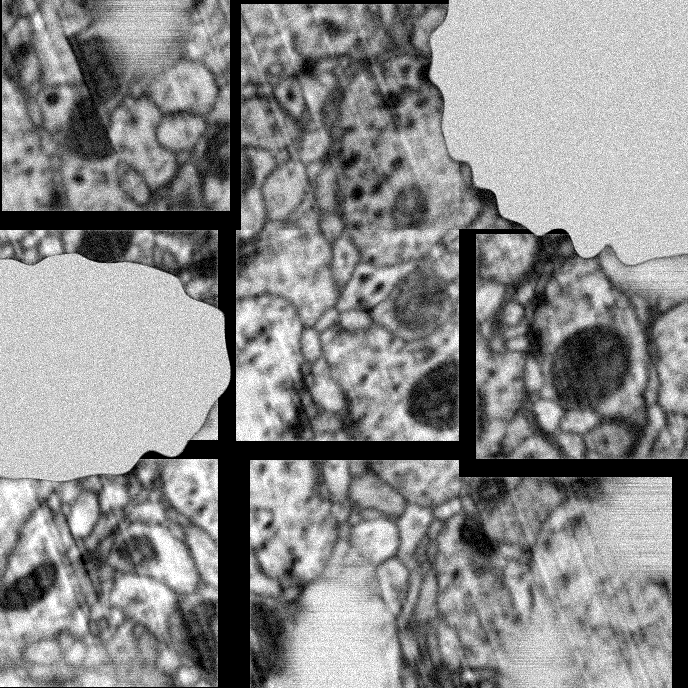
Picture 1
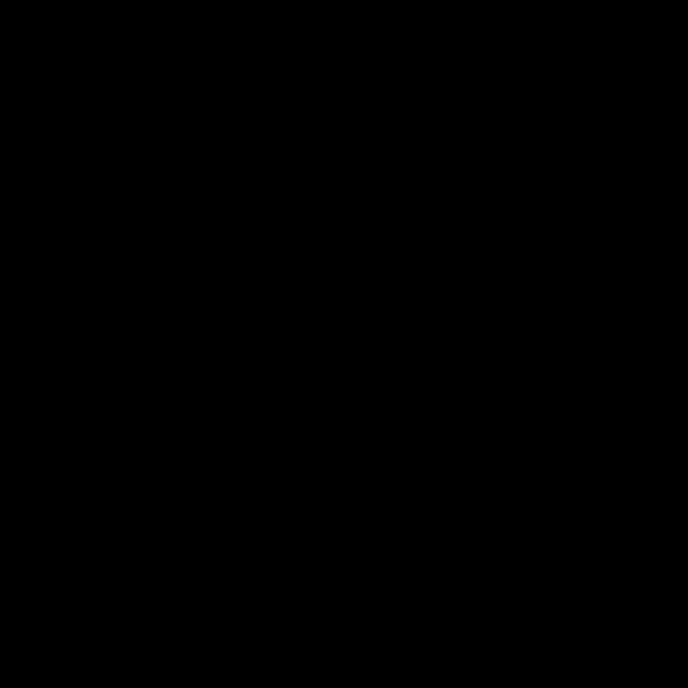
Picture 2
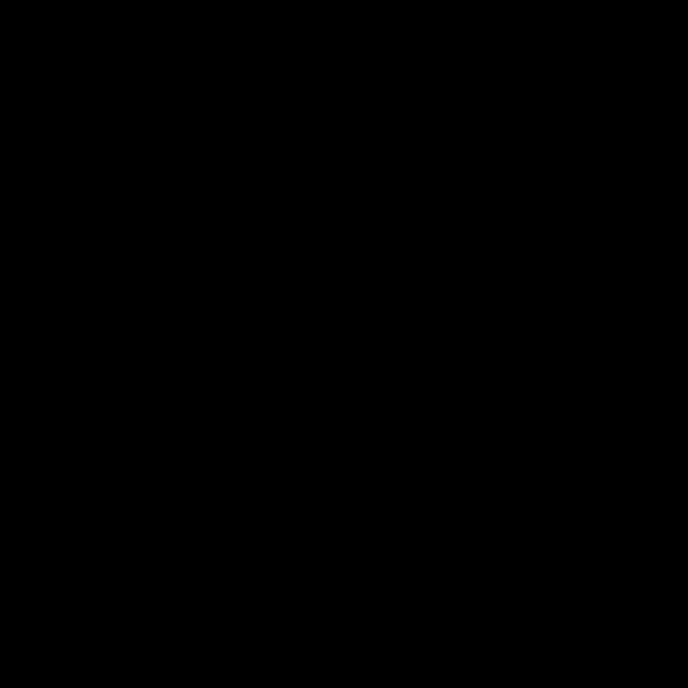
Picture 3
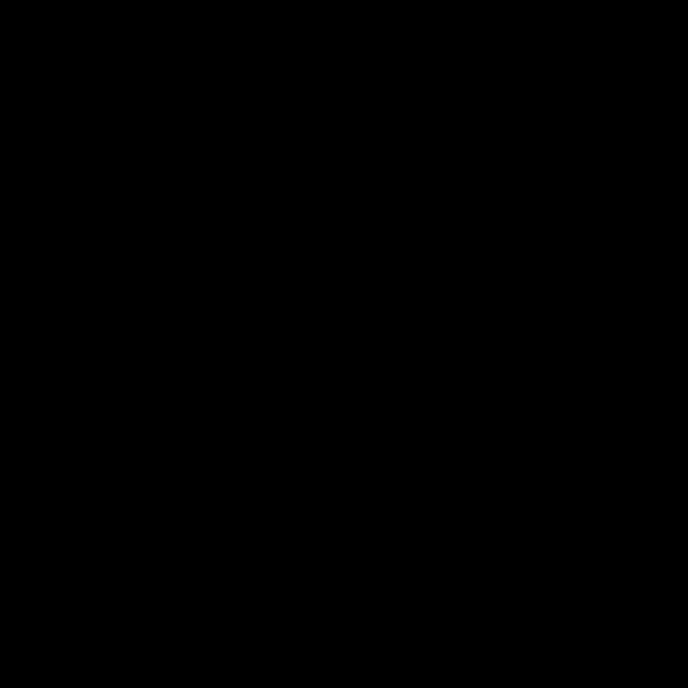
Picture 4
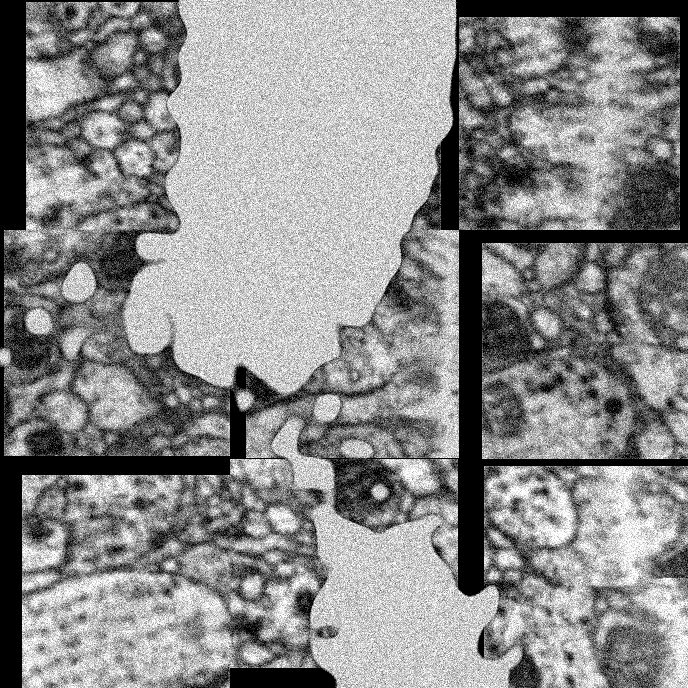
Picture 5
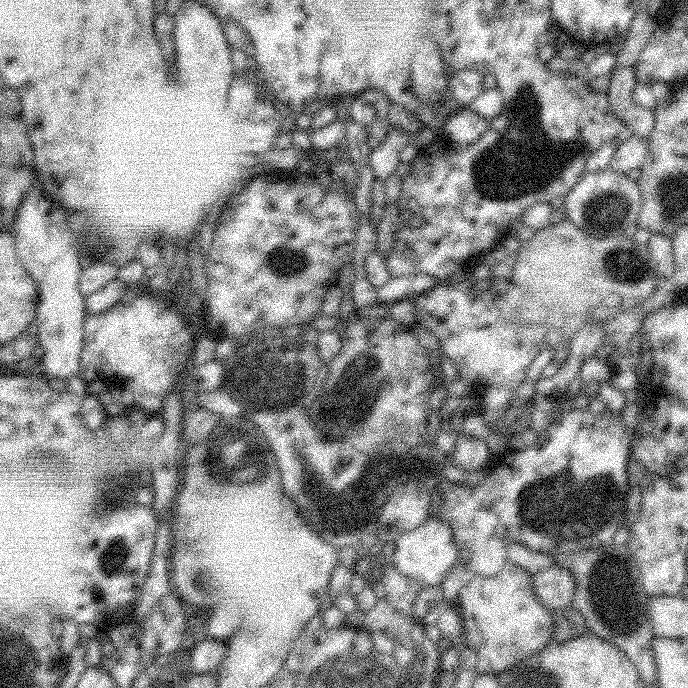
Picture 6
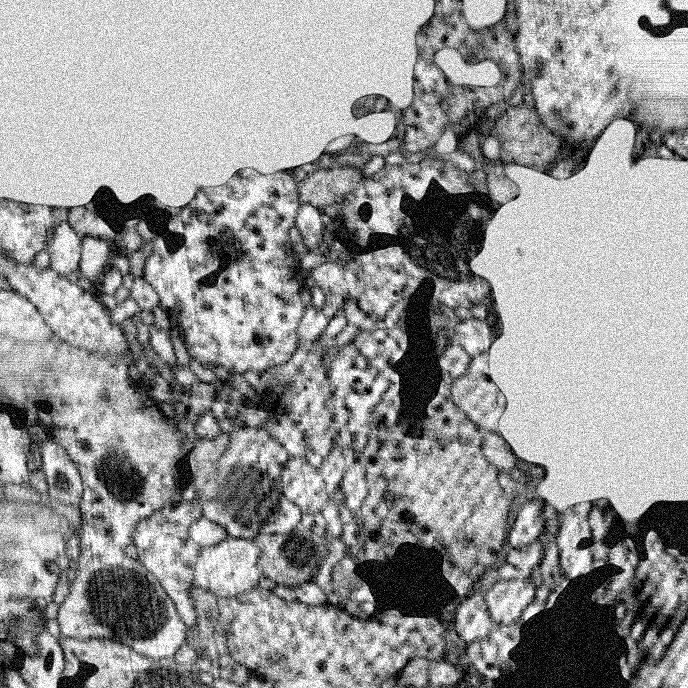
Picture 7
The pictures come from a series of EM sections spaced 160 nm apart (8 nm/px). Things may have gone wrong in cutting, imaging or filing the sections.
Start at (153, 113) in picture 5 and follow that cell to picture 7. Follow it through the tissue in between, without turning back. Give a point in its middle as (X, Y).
(308, 221)

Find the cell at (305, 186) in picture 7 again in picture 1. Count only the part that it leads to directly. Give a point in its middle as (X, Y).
(368, 491)

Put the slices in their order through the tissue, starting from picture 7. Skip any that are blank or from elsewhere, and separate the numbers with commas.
7, 1, 5, 6

